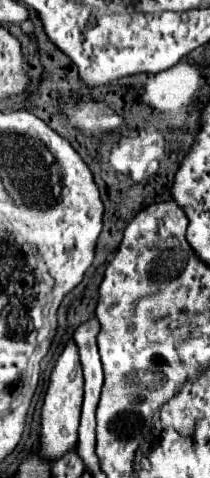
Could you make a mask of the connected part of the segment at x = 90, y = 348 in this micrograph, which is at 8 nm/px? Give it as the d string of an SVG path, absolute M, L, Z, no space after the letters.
M93 316L77 326L73 338L79 346L81 354L81 366L85 376L85 388L101 388L103 386L103 368L99 360L99 348L97 348L97 334L99 334L99 320Z

